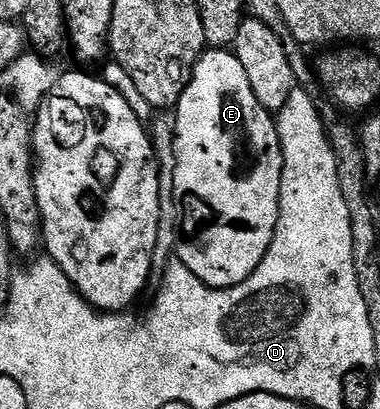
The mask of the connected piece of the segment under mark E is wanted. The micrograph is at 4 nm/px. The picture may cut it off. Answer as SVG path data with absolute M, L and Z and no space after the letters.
M207 49L199 56L195 64L195 71L187 82L183 96L179 98L179 106L174 108L173 122L175 124L175 161L176 169L173 173L173 200L177 209L176 247L175 255L178 262L189 268L205 287L236 287L251 276L261 265L269 245L273 241L273 233L277 229L279 220L279 198L281 197L281 177L283 176L283 147L279 143L279 134L275 128L272 112L267 111L257 101L252 86L249 85L248 74L237 56L227 49Z

